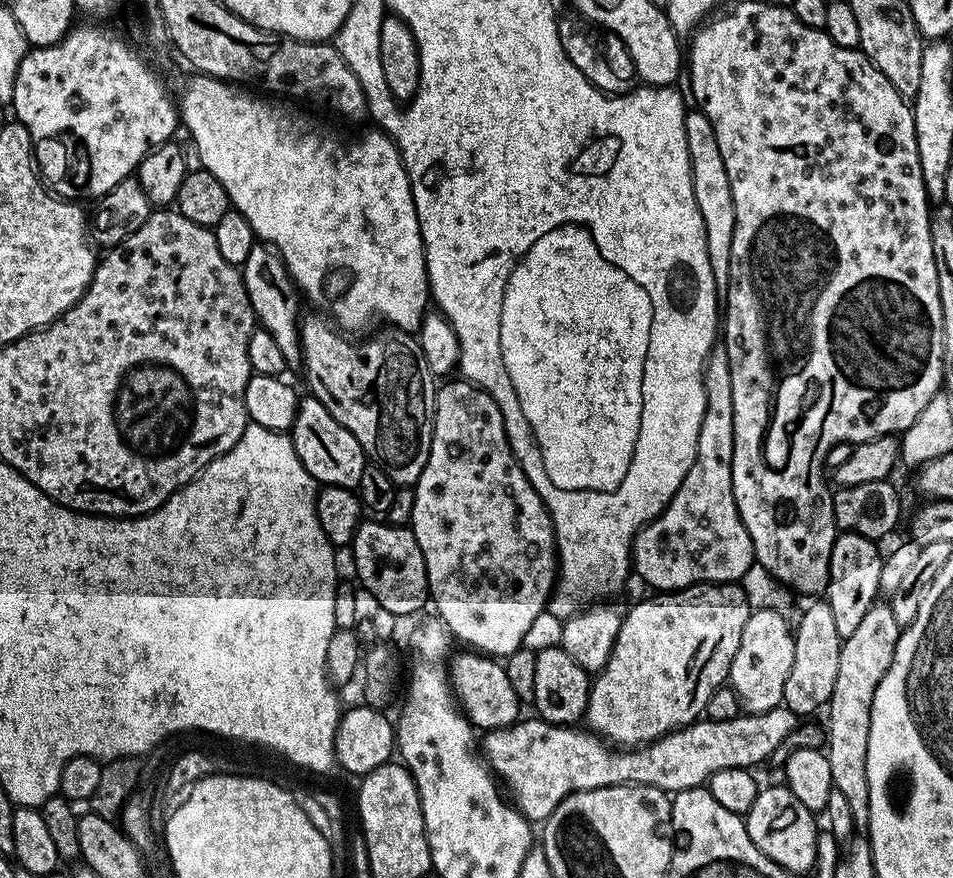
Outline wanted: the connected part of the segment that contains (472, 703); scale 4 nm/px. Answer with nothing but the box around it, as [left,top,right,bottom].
[448,650,522,730]

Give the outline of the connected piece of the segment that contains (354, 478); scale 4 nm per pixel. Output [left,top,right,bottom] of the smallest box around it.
[290,394,366,489]

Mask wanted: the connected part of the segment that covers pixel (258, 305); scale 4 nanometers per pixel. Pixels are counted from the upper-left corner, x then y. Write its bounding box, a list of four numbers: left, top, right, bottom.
[242,242,302,365]

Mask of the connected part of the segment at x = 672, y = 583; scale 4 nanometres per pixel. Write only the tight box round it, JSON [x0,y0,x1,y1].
[631,342,754,593]

